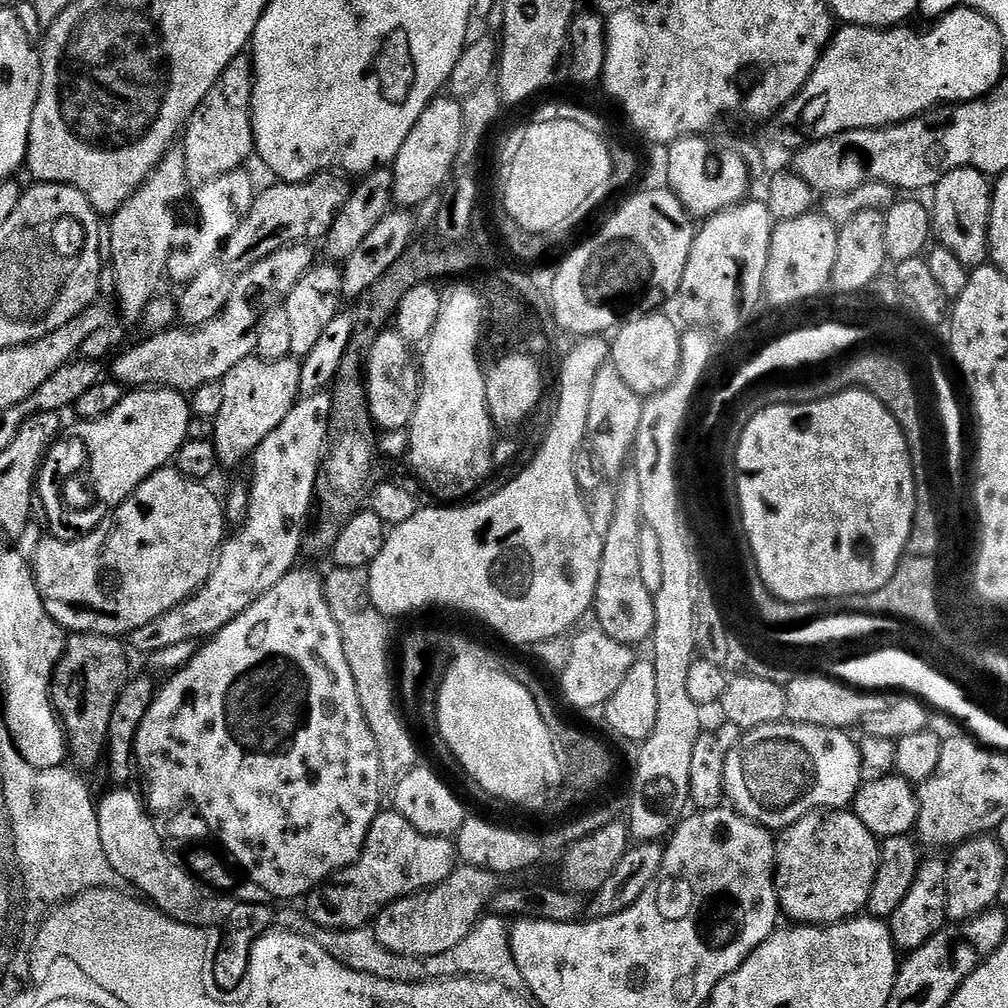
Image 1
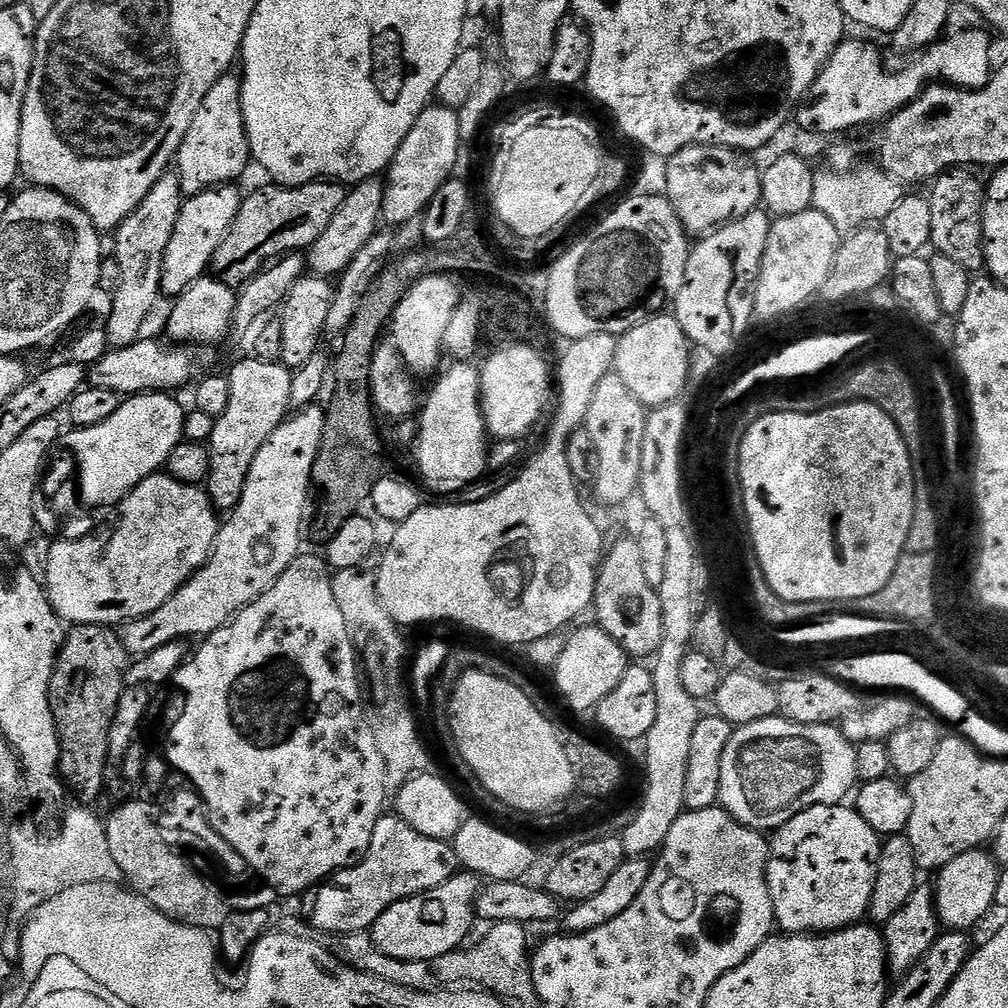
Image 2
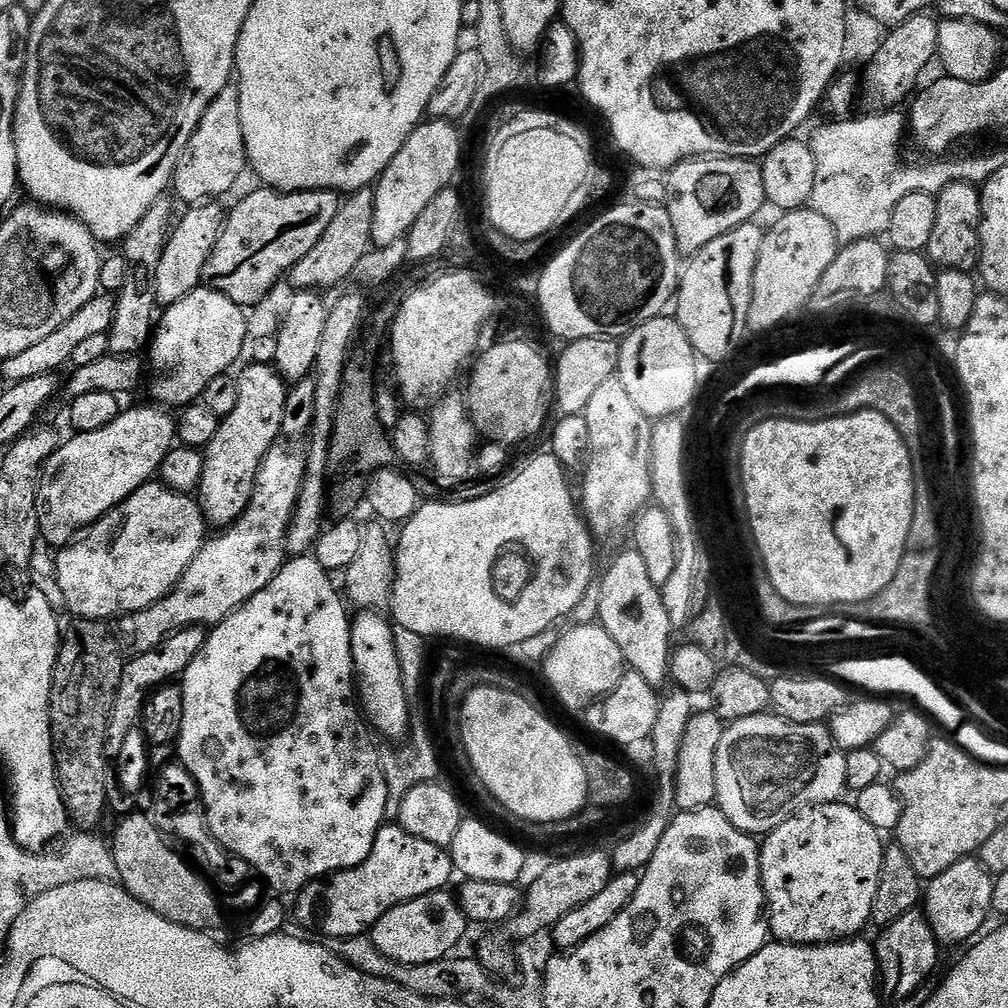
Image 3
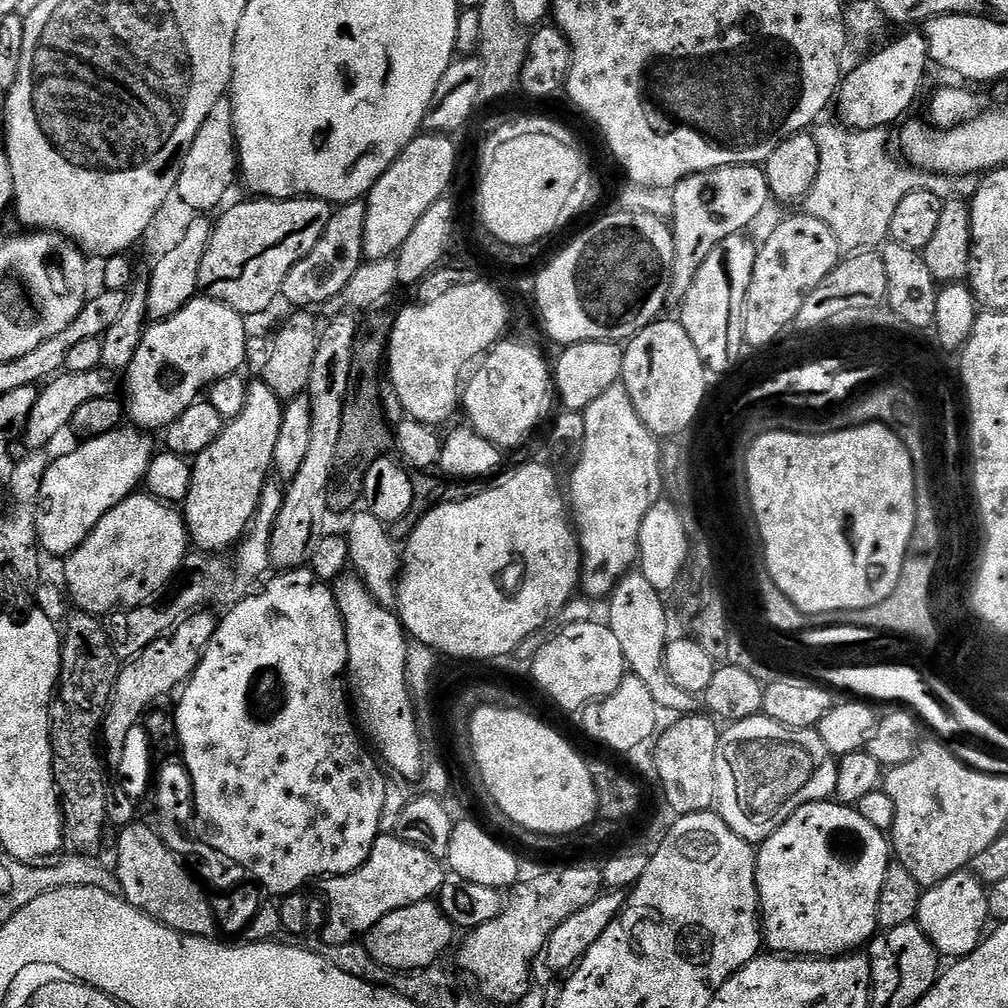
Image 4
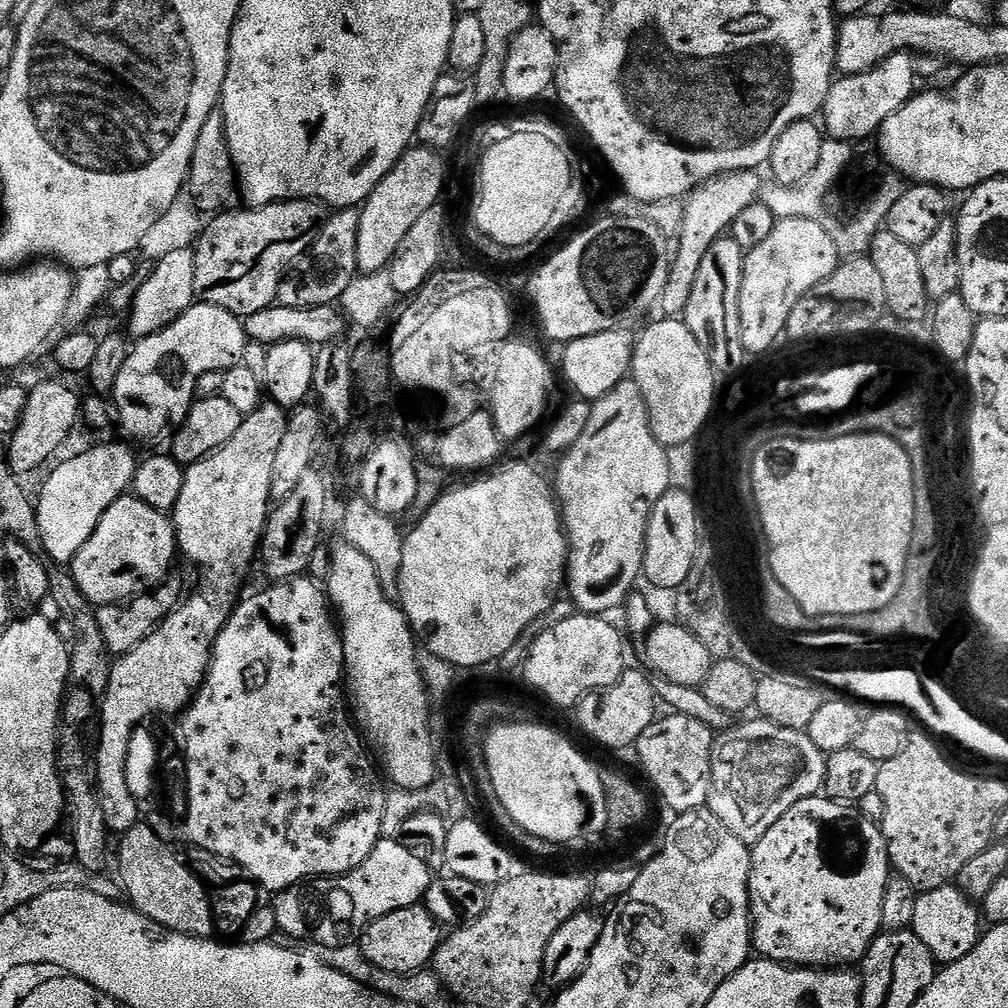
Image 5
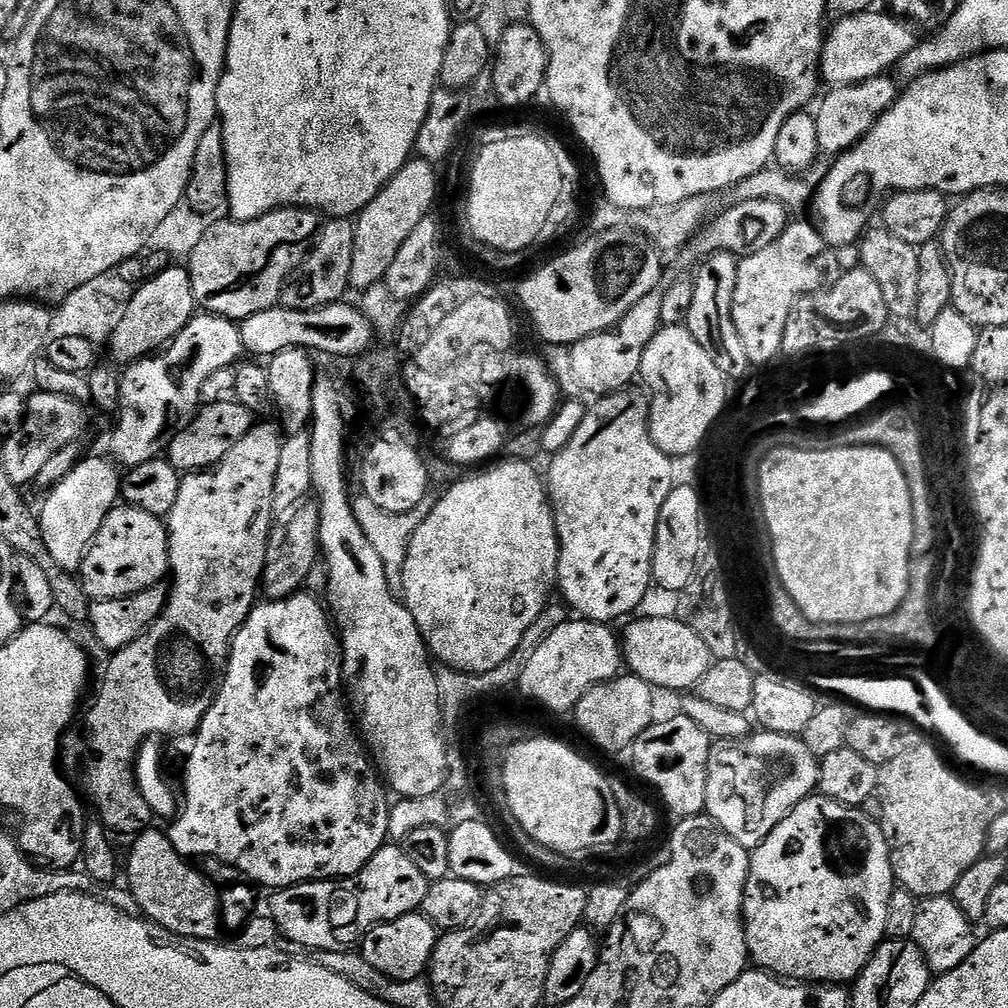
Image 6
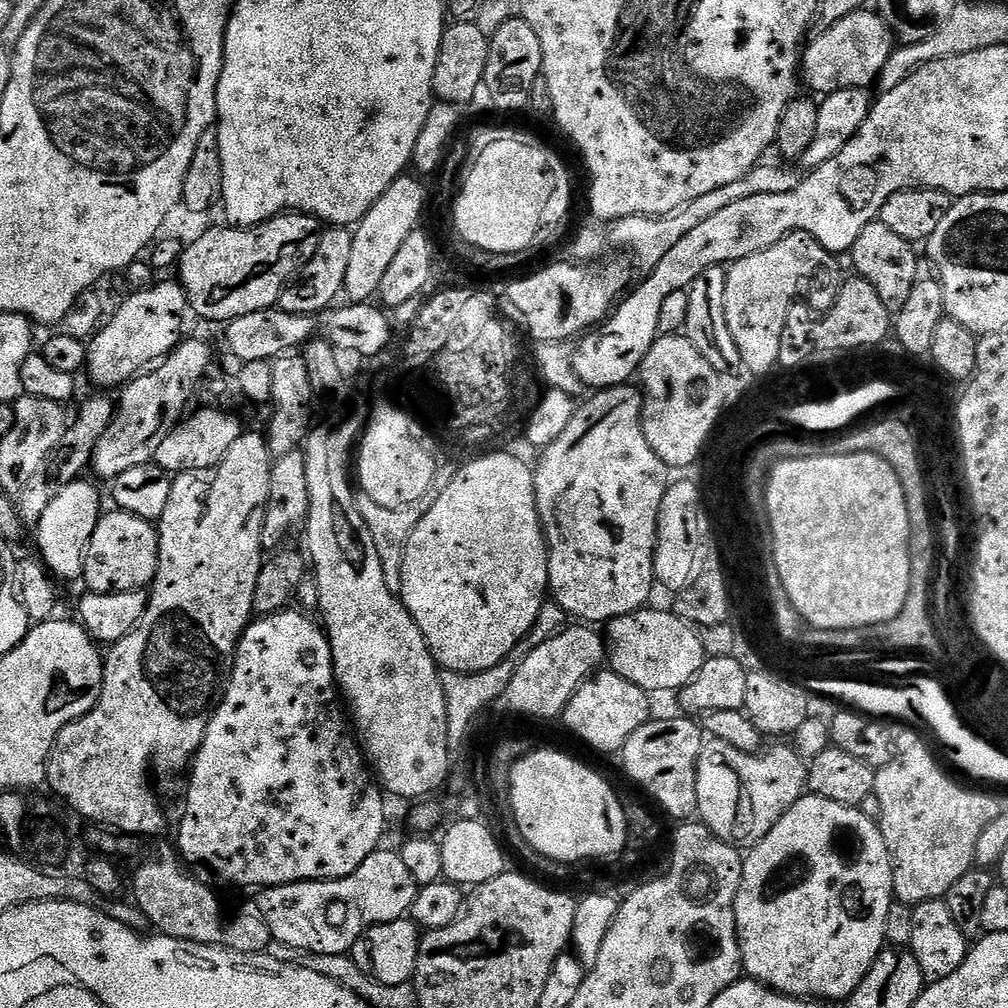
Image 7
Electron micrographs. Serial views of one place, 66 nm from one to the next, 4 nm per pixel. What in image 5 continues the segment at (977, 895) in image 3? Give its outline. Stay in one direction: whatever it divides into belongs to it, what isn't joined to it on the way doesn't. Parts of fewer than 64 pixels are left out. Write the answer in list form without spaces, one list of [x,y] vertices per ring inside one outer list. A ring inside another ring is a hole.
[[[955,883],[943,884],[929,892],[917,895],[918,906],[914,909],[911,931],[926,942],[937,965],[953,964],[958,958],[966,958],[982,935],[982,912],[977,901],[968,896]]]

